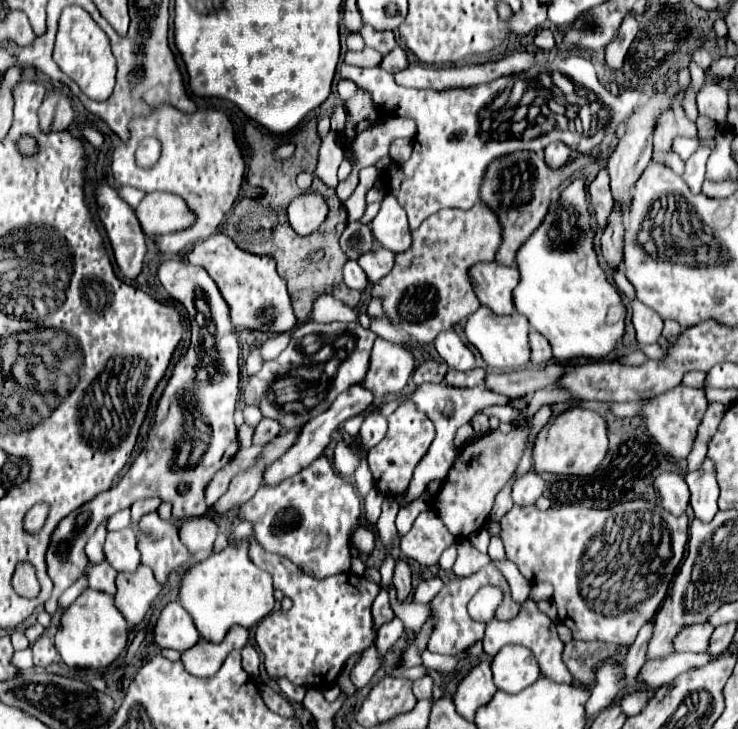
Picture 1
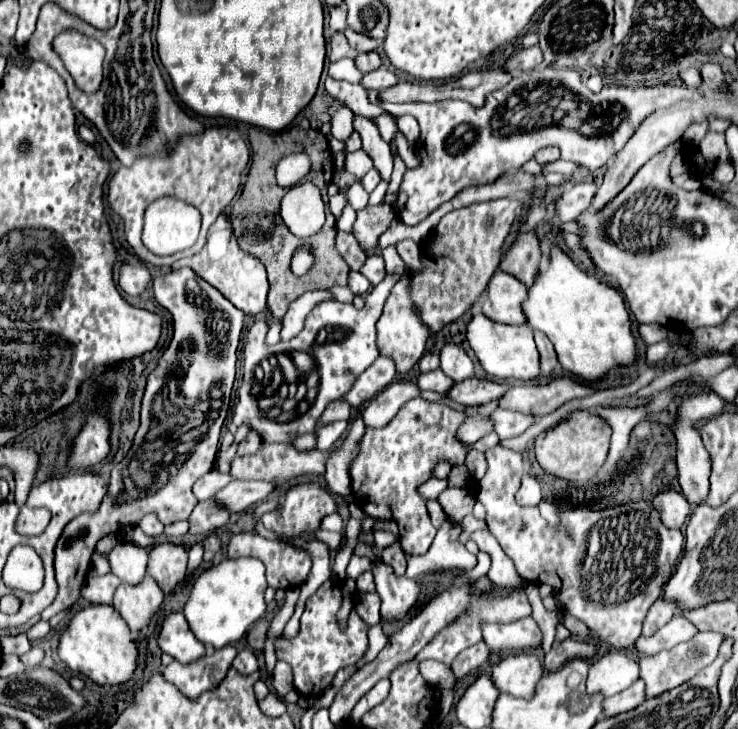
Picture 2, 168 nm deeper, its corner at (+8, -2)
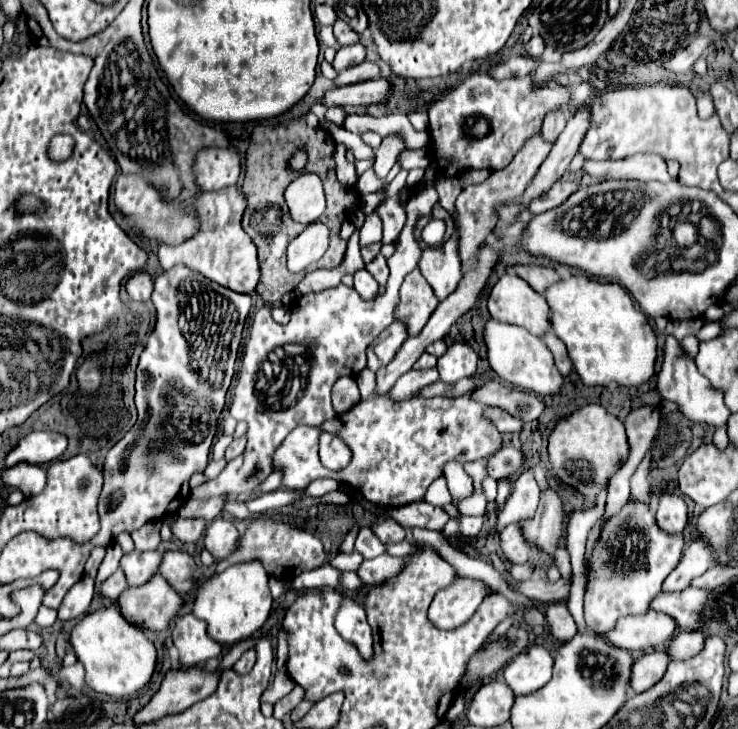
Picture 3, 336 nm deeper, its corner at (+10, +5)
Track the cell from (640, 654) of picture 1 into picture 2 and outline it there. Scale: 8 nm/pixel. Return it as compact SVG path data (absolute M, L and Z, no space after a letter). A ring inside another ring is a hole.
M663 596L655 600L643 624L643 636L651 636L655 630L659 630L663 624L667 624L675 616L675 612L677 612L677 604L673 600L665 600Z

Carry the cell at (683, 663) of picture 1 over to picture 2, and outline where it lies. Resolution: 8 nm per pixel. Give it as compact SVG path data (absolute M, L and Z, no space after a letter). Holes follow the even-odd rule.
M607 650L593 662L587 678L587 692L601 692L605 698L623 692L639 678L639 664L631 656Z

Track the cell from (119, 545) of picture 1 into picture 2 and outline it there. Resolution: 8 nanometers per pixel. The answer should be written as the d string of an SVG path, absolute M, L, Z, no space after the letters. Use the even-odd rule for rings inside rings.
M119 542L107 556L111 562L111 572L129 586L141 584L147 576L147 552L147 548L131 542Z

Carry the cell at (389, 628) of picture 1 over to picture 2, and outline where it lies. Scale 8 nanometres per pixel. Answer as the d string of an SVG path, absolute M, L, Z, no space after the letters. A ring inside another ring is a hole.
M359 542L355 548L357 556L365 556L371 560L371 570L377 584L377 594L381 596L381 618L387 622L395 622L405 618L411 608L415 608L419 600L419 586L415 580L409 580L407 576L395 576L393 568L389 564L383 564L379 554L375 552L373 544Z

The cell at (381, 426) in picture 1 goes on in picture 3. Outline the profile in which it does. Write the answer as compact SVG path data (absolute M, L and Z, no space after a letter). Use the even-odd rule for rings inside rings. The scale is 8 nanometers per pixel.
M429 369L429 371L407 371L405 375L401 375L395 385L389 389L387 397L391 401L405 401L409 397L415 397L423 387L435 383L439 379L437 369Z

